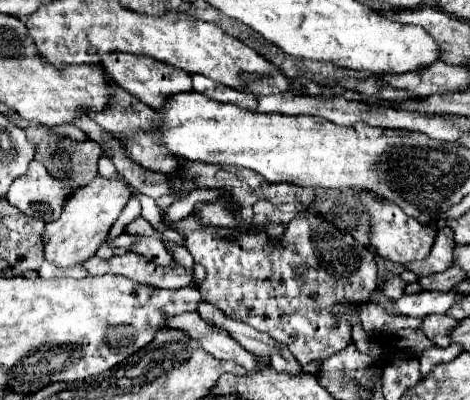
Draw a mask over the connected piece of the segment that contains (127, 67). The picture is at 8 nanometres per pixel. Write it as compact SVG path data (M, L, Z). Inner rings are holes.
M106 53L106 57L100 57L100 63L108 71L112 81L116 81L120 87L124 87L128 93L132 93L136 99L150 107L160 107L164 99L172 93L192 91L192 81L188 73L182 73L172 65L162 65L162 61L154 61L150 57L130 53Z

